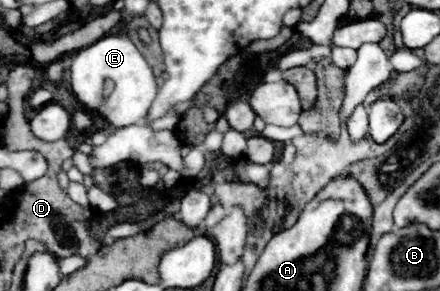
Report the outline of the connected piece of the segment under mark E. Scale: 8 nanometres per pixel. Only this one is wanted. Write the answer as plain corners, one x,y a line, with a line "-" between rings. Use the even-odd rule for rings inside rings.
106,35
96,43
72,53
70,87
86,109
98,111
114,127
134,125
146,117
158,91
150,65
128,35
-
106,79
112,81
110,89
104,89

